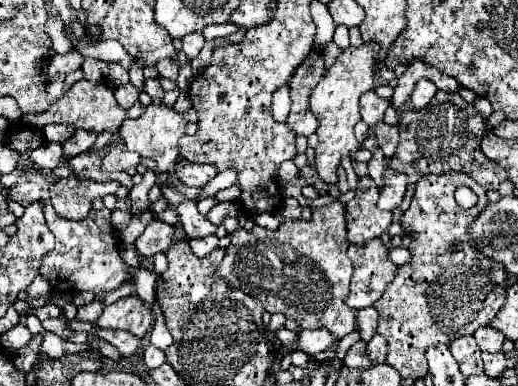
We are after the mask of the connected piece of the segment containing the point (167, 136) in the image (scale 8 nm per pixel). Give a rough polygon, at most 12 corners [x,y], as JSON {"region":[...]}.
{"region":[[149,105],[119,129],[127,149],[173,171],[183,113]]}

